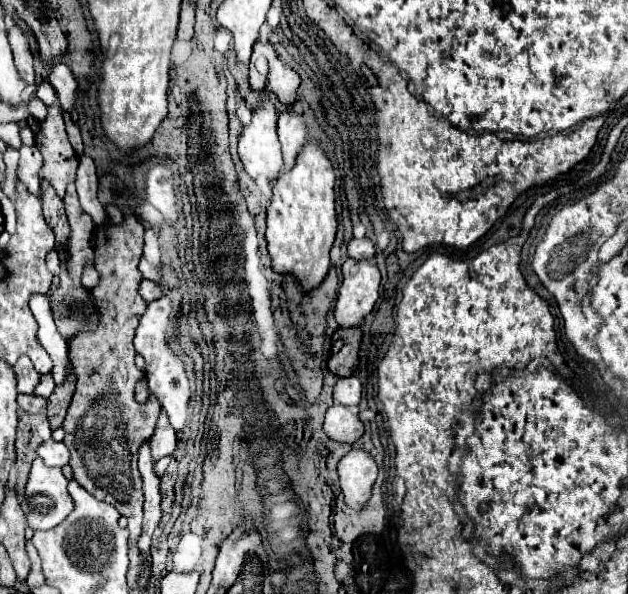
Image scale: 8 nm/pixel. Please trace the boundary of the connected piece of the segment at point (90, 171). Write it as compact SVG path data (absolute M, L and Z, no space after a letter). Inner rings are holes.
M89 156L79 158L79 168L77 168L77 194L81 200L81 208L93 218L93 222L99 226L105 222L105 208L97 198L97 174L95 174L95 164Z

